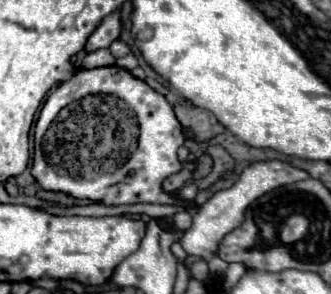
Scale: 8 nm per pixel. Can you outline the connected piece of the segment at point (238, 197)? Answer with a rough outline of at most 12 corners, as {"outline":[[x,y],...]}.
{"outline":[[253,162],[215,192],[181,236],[211,276],[229,264],[221,240],[245,222],[245,208],[279,186],[309,178],[289,162]]}

